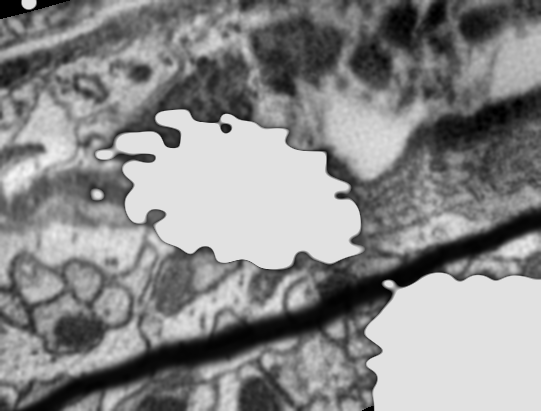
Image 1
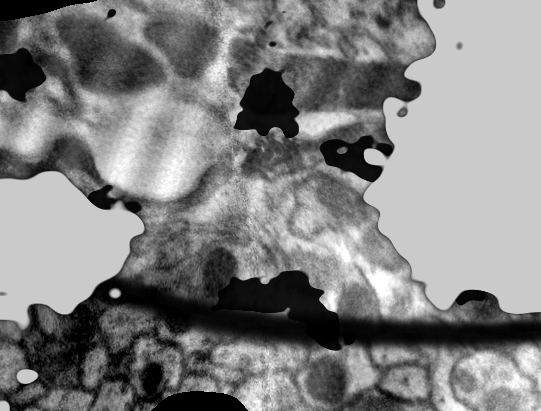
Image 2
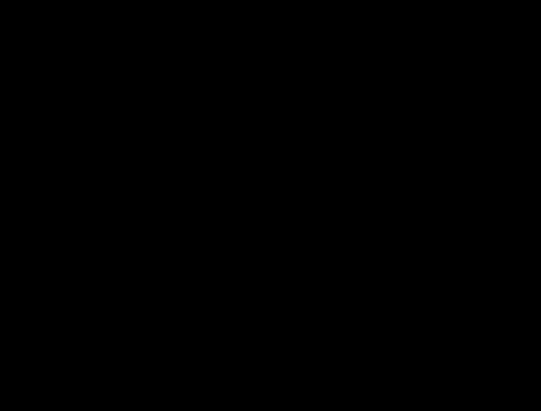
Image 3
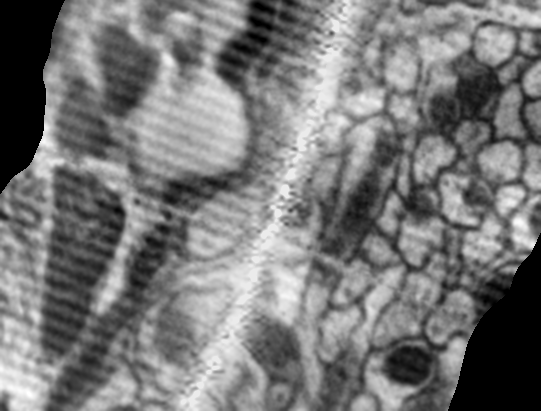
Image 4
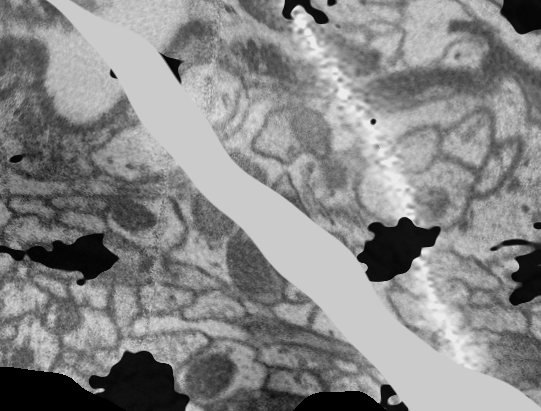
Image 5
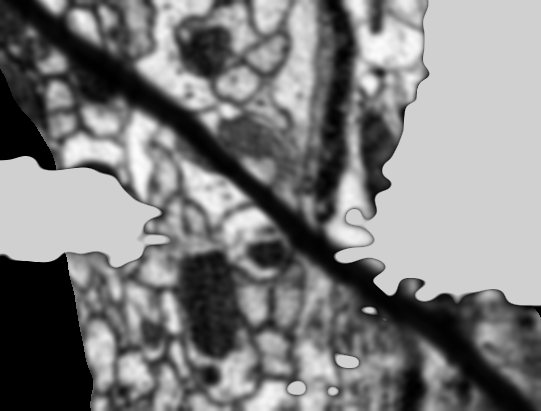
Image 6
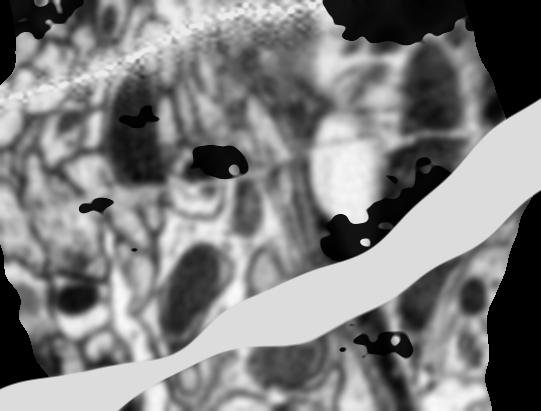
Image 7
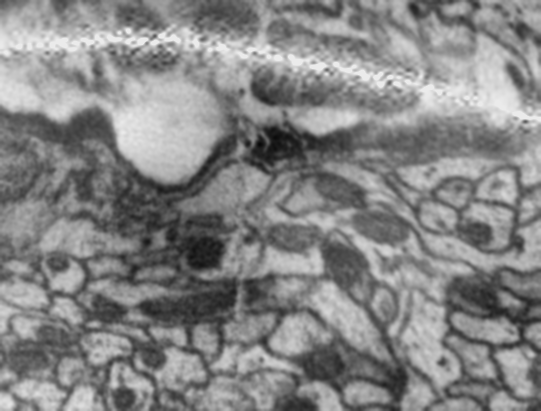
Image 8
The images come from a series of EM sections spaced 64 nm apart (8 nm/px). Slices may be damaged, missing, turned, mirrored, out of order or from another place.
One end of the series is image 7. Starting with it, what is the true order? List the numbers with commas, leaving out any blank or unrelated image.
7, 6, 1, 5, 4, 8, 2

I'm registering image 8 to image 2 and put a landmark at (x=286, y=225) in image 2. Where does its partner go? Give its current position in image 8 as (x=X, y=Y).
(x=275, y=209)

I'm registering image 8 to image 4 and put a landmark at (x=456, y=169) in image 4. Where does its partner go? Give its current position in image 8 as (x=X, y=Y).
(x=109, y=371)

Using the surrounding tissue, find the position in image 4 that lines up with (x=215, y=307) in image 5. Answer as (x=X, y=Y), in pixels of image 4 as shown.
(x=333, y=334)

